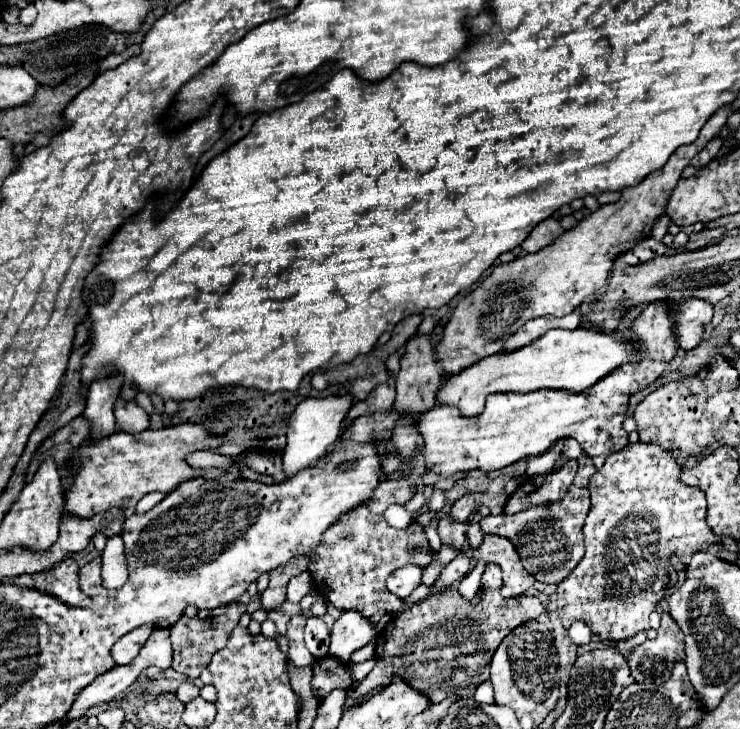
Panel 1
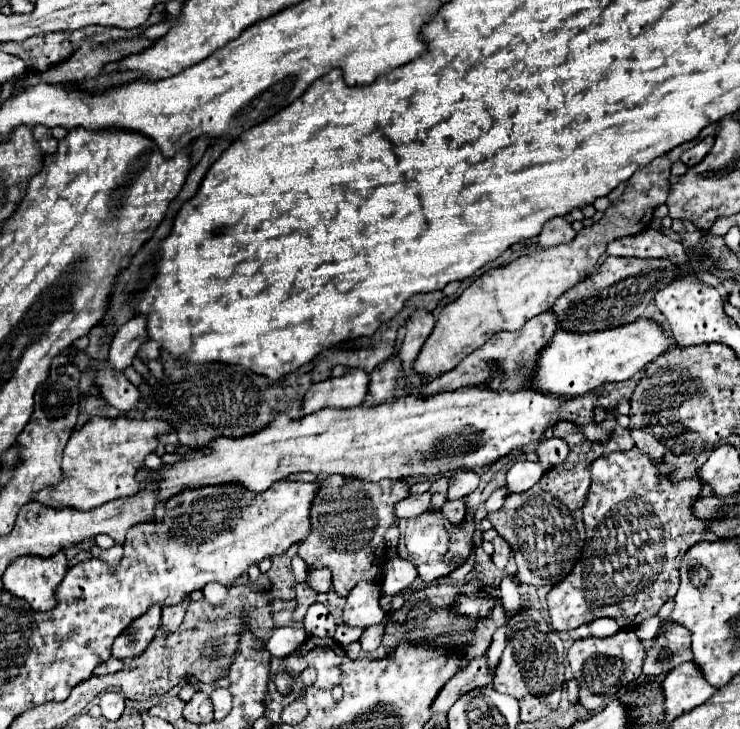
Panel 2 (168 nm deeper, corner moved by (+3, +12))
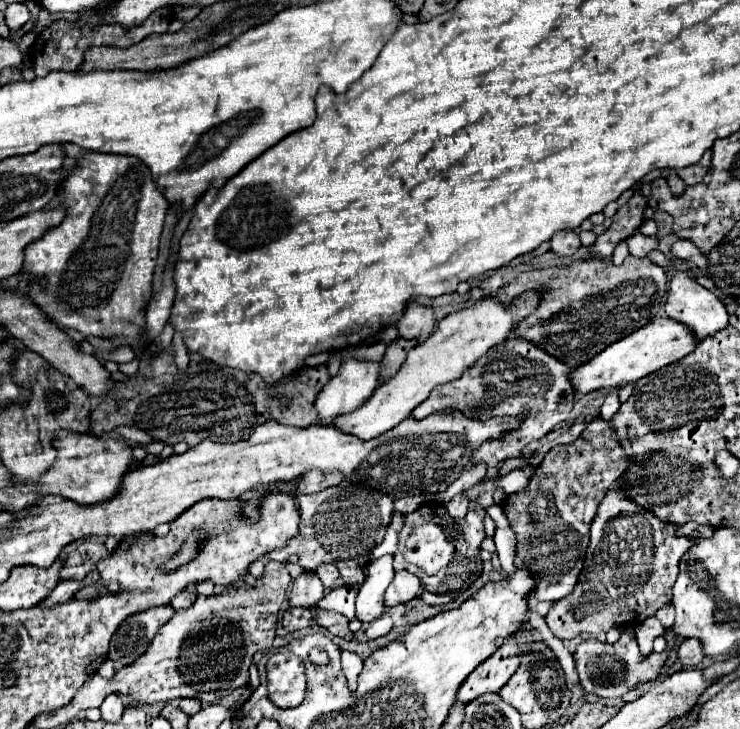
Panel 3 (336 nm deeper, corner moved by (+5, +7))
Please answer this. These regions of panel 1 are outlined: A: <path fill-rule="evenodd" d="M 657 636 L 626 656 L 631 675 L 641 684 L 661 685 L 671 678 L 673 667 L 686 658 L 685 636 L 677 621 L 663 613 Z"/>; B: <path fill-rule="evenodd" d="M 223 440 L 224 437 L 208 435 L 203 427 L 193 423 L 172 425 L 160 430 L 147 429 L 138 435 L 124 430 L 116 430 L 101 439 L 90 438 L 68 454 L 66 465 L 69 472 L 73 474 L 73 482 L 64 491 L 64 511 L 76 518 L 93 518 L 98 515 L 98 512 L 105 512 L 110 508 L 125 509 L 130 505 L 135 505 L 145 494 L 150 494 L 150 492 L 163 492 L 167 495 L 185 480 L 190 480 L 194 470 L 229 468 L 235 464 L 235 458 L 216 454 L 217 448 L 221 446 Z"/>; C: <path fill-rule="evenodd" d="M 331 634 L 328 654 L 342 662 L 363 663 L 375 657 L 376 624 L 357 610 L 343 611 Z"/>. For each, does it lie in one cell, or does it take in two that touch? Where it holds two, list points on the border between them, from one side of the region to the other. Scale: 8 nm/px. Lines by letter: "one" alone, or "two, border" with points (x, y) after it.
A: one
B: two, border (215, 451), (213, 449), (201, 449), (190, 453), (185, 458), (185, 461), (194, 469)
C: two, border (375, 639), (373, 638), (363, 647), (359, 647), (349, 657), (350, 660)

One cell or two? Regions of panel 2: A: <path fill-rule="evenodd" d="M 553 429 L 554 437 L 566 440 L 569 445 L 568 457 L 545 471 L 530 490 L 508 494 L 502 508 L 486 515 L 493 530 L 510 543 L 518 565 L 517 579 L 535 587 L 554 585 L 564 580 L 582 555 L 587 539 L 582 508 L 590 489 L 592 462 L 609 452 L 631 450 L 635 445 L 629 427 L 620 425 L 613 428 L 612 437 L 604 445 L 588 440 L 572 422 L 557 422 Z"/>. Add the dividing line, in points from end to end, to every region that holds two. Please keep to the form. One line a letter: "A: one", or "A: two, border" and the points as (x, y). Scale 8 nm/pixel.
A: one

